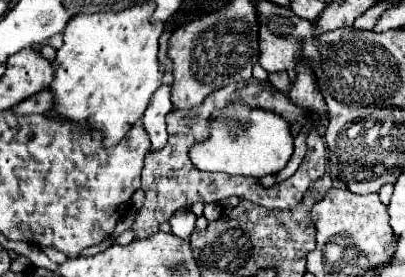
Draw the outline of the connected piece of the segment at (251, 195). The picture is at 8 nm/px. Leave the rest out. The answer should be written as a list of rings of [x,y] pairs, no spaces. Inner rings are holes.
[[[173,109],[167,115],[167,133],[169,133],[169,141],[167,145],[157,151],[157,153],[147,153],[145,155],[145,167],[141,173],[141,189],[145,193],[145,201],[143,207],[137,211],[135,221],[133,221],[133,231],[139,239],[153,235],[159,225],[163,221],[169,221],[171,215],[177,209],[185,209],[191,207],[193,203],[201,201],[201,203],[219,203],[231,195],[237,195],[245,201],[251,201],[255,205],[267,207],[267,209],[289,209],[295,207],[297,203],[301,203],[305,191],[309,189],[309,183],[317,181],[321,175],[325,175],[325,147],[324,139],[318,134],[316,129],[312,129],[307,136],[307,155],[303,157],[301,167],[297,169],[297,173],[279,183],[273,185],[271,189],[263,189],[259,185],[257,179],[253,177],[231,177],[227,173],[215,175],[215,173],[203,173],[197,171],[193,167],[193,163],[189,163],[189,147],[201,139],[205,139],[205,135],[209,133],[209,117],[187,117],[183,111]]]

